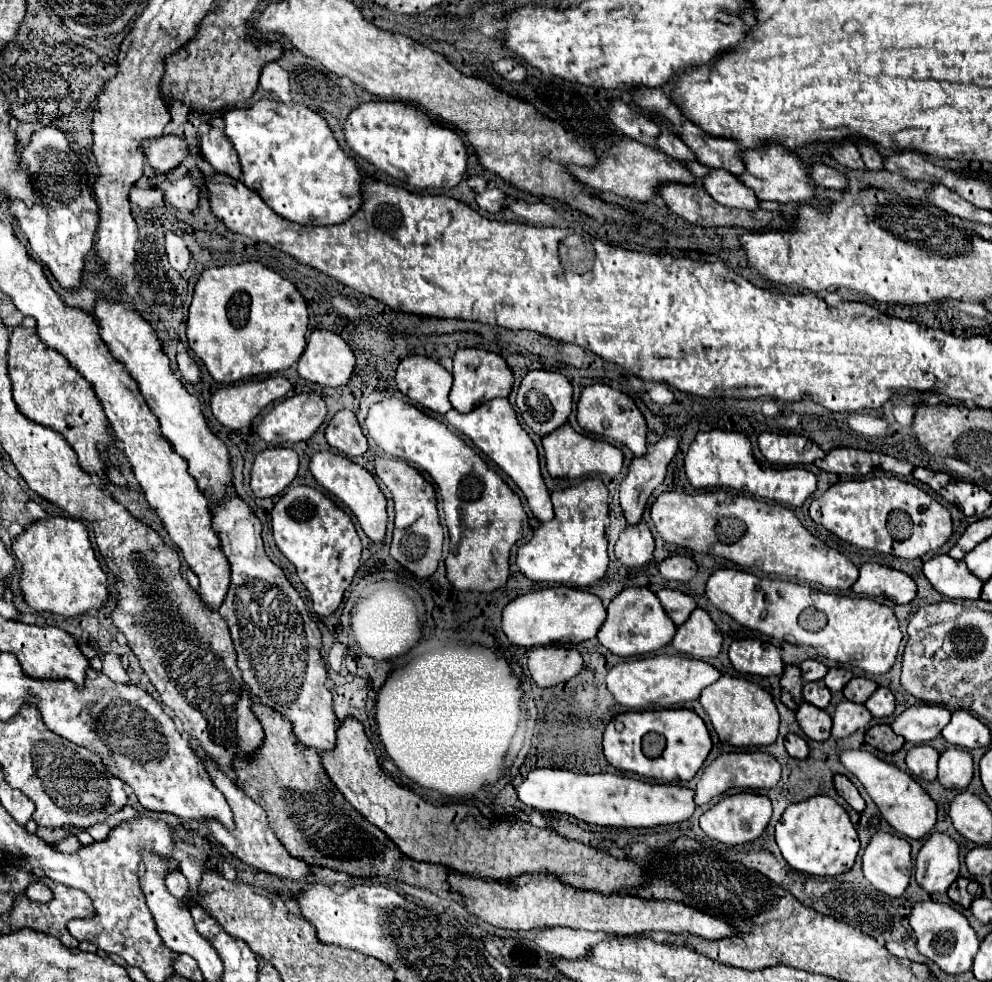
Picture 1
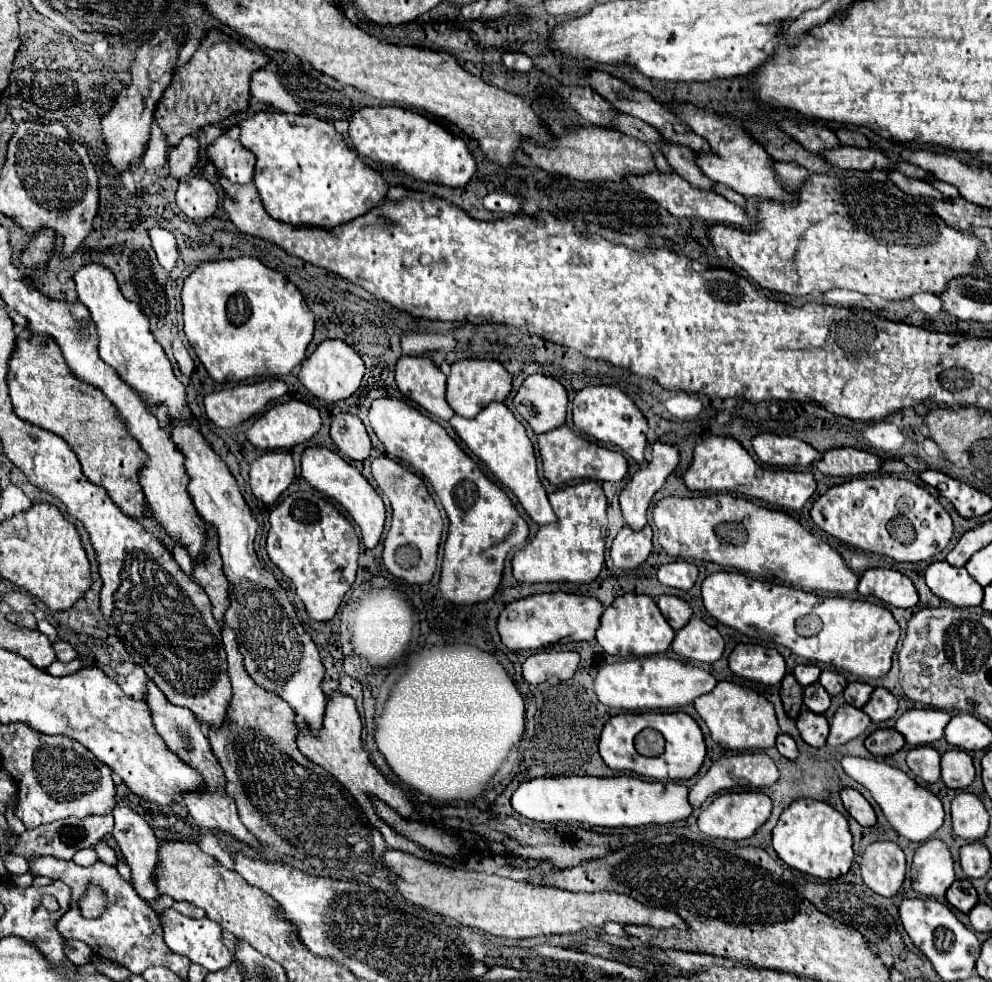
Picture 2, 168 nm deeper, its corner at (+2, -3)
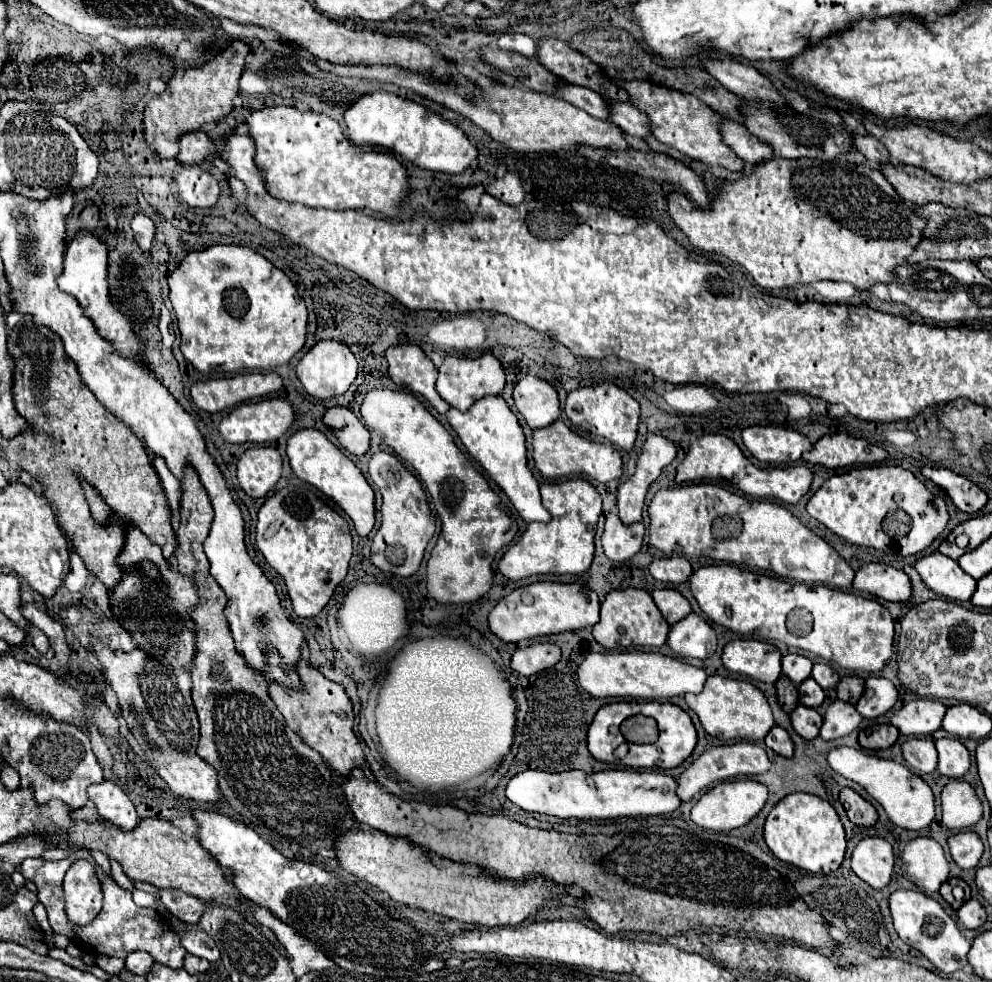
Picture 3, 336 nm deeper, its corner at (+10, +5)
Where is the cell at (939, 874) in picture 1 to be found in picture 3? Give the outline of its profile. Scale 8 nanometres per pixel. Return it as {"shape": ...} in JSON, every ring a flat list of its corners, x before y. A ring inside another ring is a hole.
{"shape":[[916,837,906,843,902,863,908,879,920,891,932,895,948,879,948,861,944,849,932,837]]}

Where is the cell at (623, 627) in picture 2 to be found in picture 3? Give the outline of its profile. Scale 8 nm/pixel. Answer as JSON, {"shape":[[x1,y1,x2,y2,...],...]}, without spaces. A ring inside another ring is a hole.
{"shape":[[618,589,610,591,600,605,600,621,592,627,594,639,606,649,630,649,630,647,660,647,666,643,668,623,644,589]]}

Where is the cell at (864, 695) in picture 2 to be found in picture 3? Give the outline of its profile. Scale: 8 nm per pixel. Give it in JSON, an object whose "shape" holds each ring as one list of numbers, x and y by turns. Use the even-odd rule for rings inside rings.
{"shape":[[856,675,842,677,840,683,838,683,838,687,836,687,836,691,838,691,838,699,856,705,858,699,860,699,860,695,862,695,862,691,864,691,864,679,856,677]]}

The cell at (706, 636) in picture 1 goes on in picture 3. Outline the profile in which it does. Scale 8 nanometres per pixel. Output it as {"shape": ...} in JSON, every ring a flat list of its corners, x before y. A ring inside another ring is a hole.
{"shape":[[690,613,670,627,666,643,680,657,706,659,716,651,716,633,700,615]]}

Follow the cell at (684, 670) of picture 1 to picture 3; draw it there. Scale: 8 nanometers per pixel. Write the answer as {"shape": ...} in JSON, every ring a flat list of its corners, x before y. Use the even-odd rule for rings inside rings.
{"shape":[[650,651,590,653,578,667,578,681,592,697,628,697,628,699,662,701,676,695,700,693,704,689,706,677,708,675,704,673,704,669]]}

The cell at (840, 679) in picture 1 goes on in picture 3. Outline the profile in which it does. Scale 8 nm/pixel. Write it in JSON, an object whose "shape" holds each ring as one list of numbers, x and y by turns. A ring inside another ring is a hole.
{"shape":[[816,663,814,669,812,669,812,677,816,679,816,683,822,689,832,689,840,681,840,675,830,665,826,665,826,663]]}

